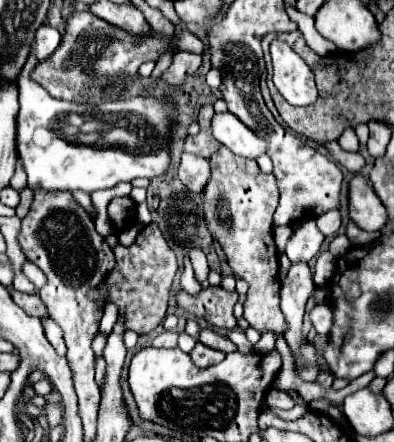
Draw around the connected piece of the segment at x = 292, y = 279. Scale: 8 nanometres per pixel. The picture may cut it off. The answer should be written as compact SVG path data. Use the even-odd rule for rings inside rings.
M304 262L292 264L286 280L282 282L280 308L282 308L282 314L288 324L284 338L292 350L296 368L304 368L304 364L306 364L300 356L300 350L306 344L306 340L302 336L302 316L304 316L306 300L312 290L314 290L314 280L312 280L308 264L304 264Z

